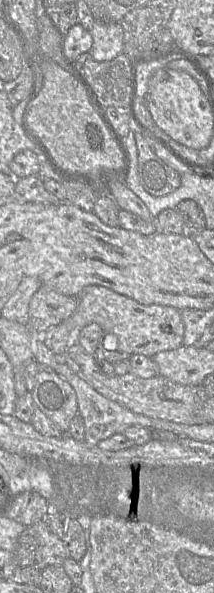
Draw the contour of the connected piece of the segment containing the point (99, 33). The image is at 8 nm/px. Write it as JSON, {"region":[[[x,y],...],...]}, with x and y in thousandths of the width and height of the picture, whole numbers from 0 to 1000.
{"region":[[[444,35],[416,54],[435,66],[416,89],[444,103],[519,103],[575,89],[579,54],[556,37]]]}

